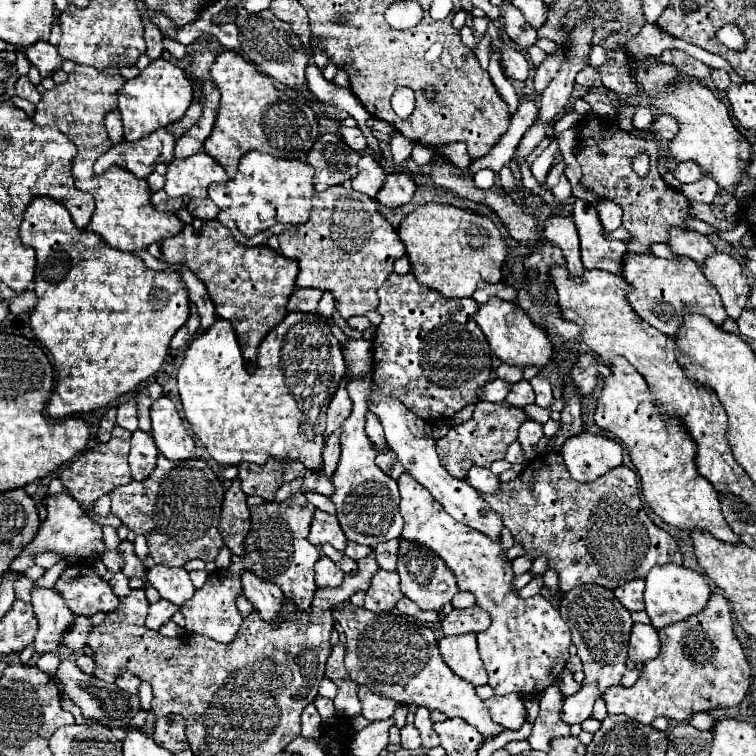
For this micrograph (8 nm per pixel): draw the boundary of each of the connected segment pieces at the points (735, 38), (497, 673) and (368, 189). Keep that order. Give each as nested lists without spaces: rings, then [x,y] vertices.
[[[728,22],[726,26],[722,26],[718,30],[718,40],[732,50],[744,50],[746,48],[746,38],[742,34],[742,30],[738,26],[734,26],[732,22]]]
[[[402,474],[398,478],[398,488],[400,488],[400,514],[404,518],[404,530],[402,530],[402,538],[410,540],[410,542],[418,542],[426,548],[430,548],[434,554],[438,554],[446,566],[454,572],[456,580],[458,580],[458,588],[472,592],[476,596],[476,604],[486,610],[492,618],[492,624],[488,626],[486,632],[478,632],[478,650],[480,656],[484,660],[484,668],[488,672],[488,684],[492,686],[494,694],[542,694],[542,690],[550,684],[556,682],[558,674],[562,672],[562,668],[566,666],[570,652],[568,648],[572,646],[572,636],[570,636],[570,628],[566,626],[566,622],[562,620],[560,612],[548,602],[544,600],[540,594],[532,596],[532,598],[522,598],[520,592],[514,588],[514,570],[512,570],[512,560],[506,560],[506,550],[502,548],[502,540],[492,540],[490,536],[474,530],[474,528],[466,528],[466,524],[456,522],[454,518],[450,518],[450,514],[446,514],[446,510],[442,510],[442,506],[438,506],[438,502],[434,502],[434,496],[420,486],[418,482],[414,482],[414,478],[410,478],[410,474]]]
[[[364,154],[358,162],[358,174],[352,180],[352,188],[374,198],[374,194],[380,190],[380,186],[384,182],[384,178],[386,178],[386,172],[382,170],[382,166],[372,156]]]

